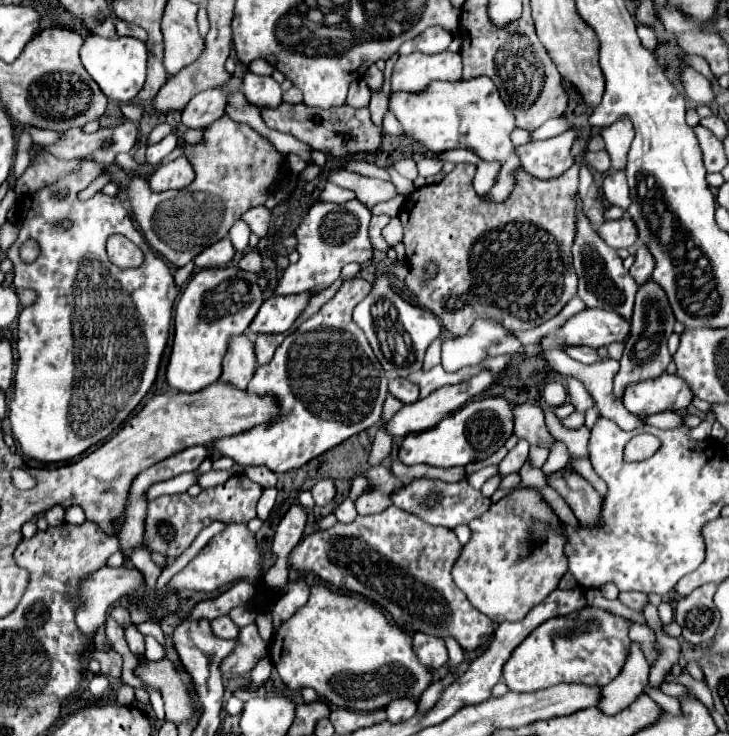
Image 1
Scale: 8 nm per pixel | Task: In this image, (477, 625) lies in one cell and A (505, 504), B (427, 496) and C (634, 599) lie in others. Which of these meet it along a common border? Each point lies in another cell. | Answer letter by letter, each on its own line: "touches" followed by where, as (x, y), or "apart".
A: touches (464, 592)
B: touches (419, 518)
C: apart

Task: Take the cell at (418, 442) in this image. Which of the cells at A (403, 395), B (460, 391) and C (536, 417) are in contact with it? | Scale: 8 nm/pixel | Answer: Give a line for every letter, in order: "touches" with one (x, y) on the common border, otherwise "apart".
A: apart
B: touches (436, 423)
C: touches (513, 419)

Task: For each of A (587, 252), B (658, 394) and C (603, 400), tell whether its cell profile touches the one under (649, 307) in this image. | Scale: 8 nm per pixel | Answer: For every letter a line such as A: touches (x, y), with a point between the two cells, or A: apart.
A: touches (634, 302)
B: touches (639, 382)
C: touches (612, 384)

